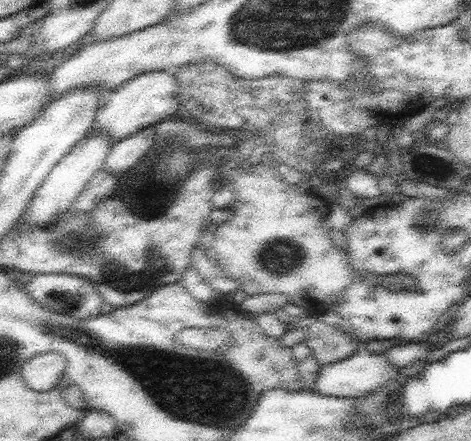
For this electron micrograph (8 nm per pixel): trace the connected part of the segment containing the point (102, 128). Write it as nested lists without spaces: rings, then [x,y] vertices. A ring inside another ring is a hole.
[[[166,70],[151,71],[137,75],[109,93],[106,105],[98,107],[96,119],[87,136],[96,132],[106,132],[111,135],[114,145],[122,138],[140,131],[140,128],[156,126],[159,121],[173,117],[179,112],[182,112],[182,109],[176,74]]]

